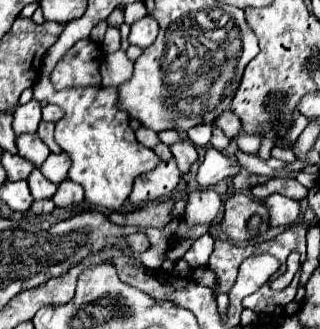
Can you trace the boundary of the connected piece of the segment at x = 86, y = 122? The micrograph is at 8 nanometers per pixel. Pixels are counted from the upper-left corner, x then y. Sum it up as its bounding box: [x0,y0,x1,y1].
[33,73,159,211]

